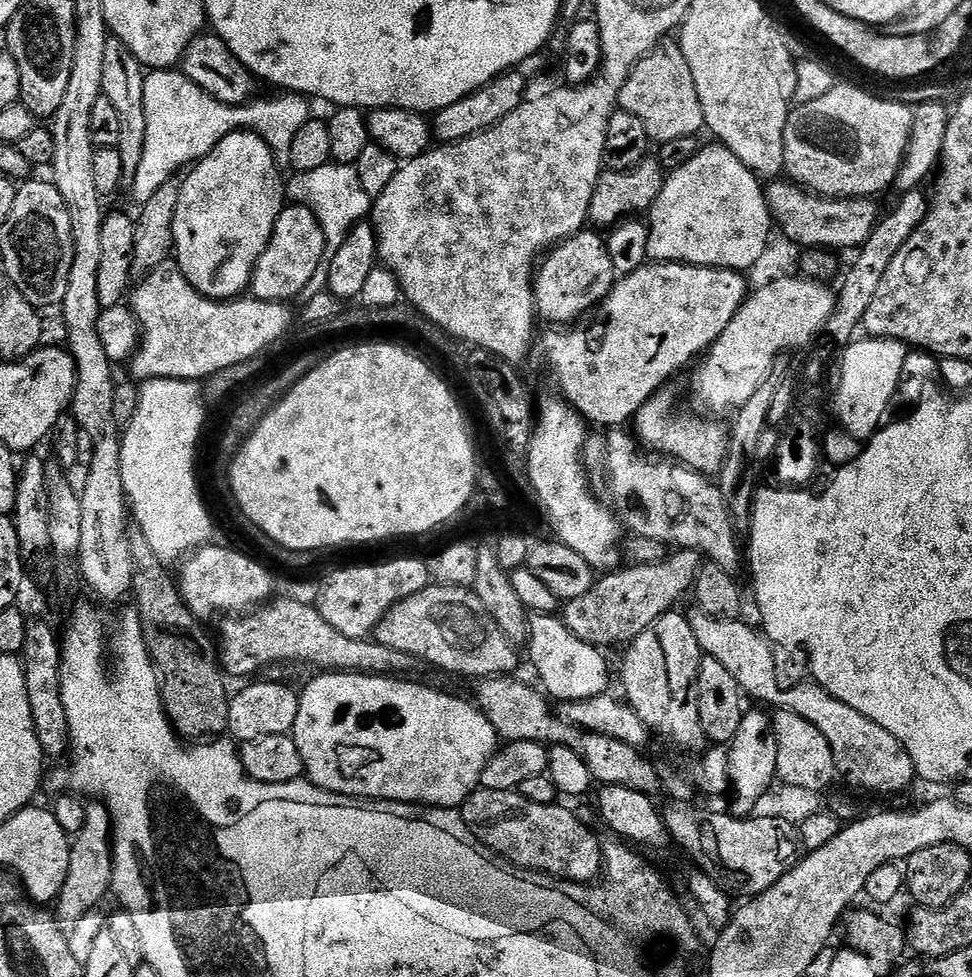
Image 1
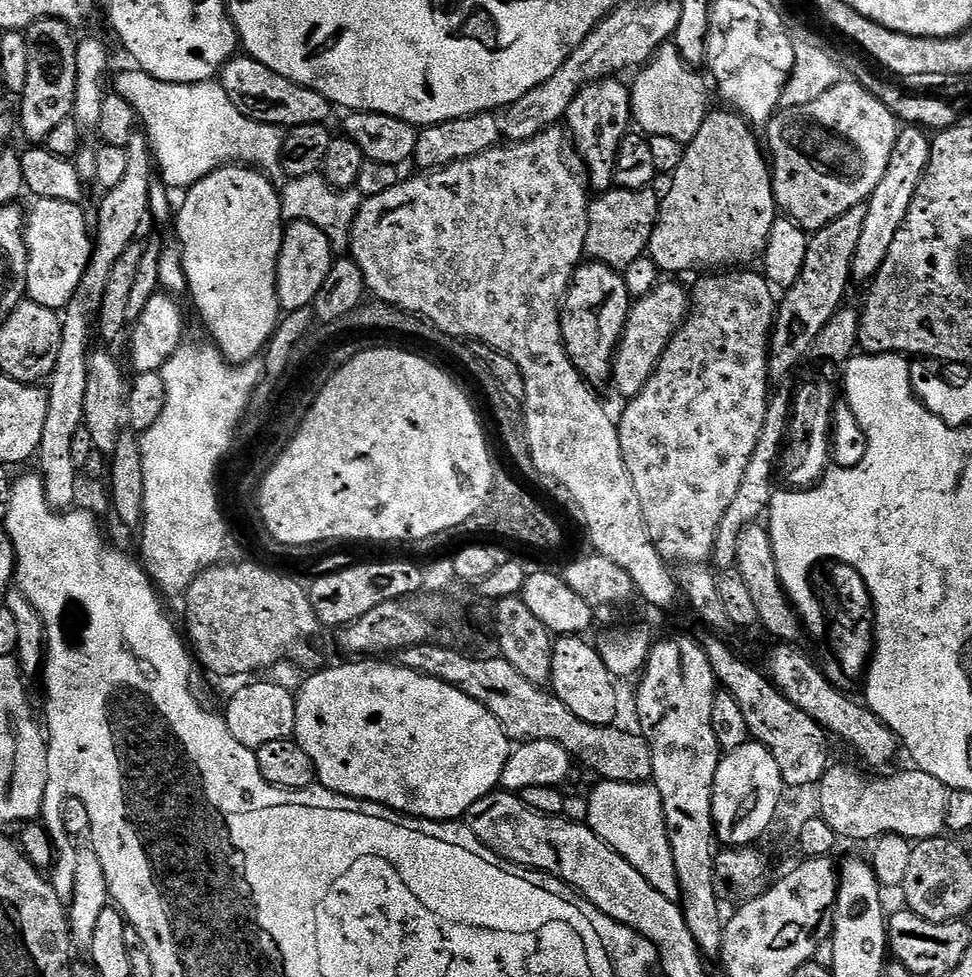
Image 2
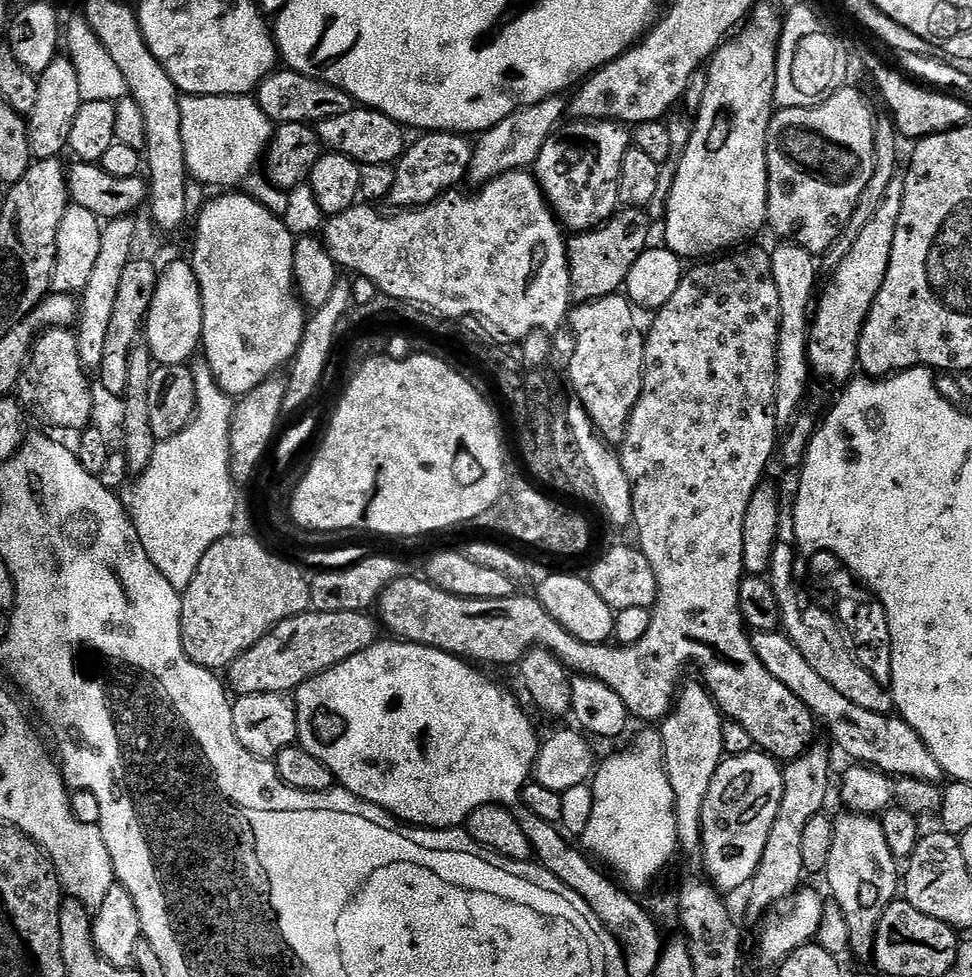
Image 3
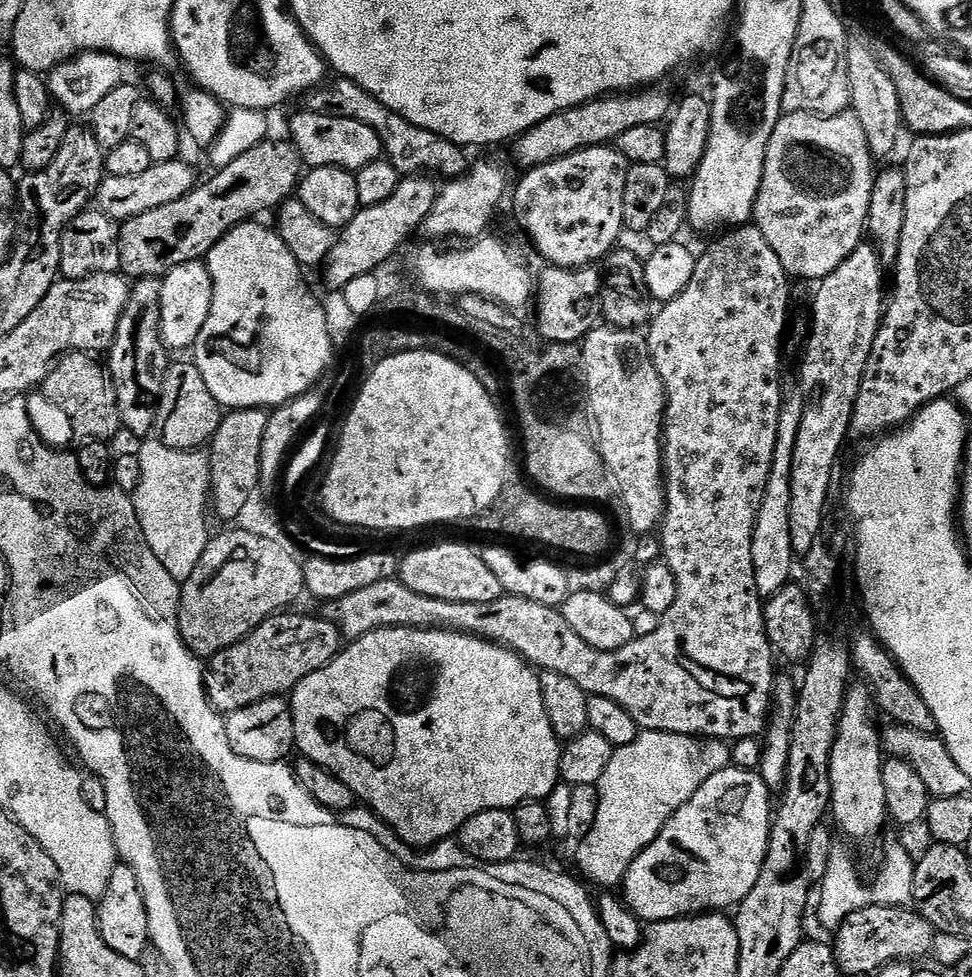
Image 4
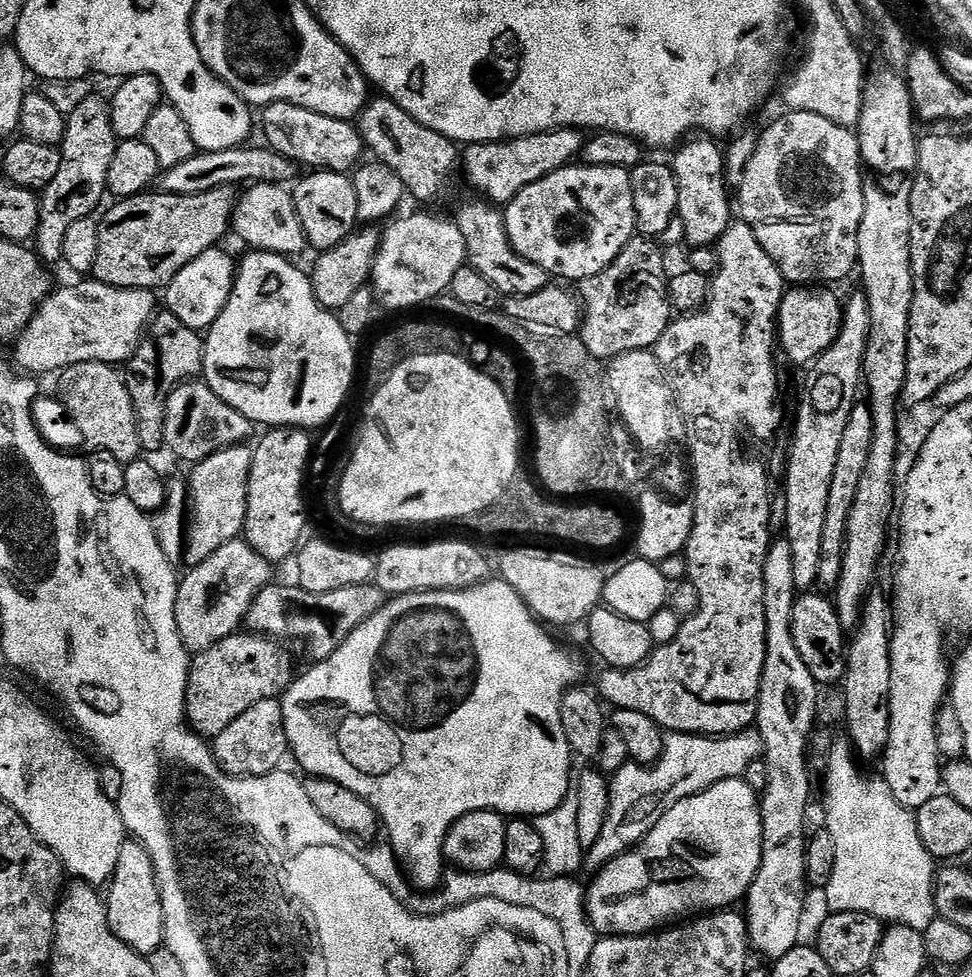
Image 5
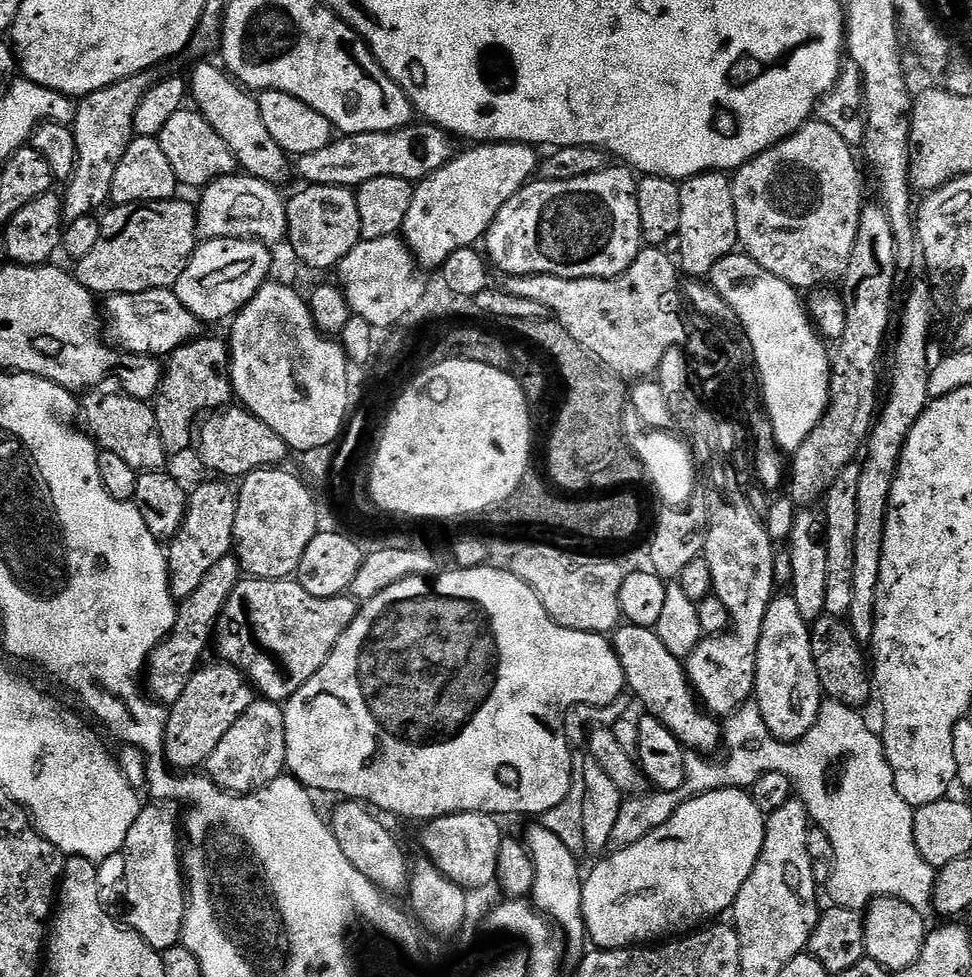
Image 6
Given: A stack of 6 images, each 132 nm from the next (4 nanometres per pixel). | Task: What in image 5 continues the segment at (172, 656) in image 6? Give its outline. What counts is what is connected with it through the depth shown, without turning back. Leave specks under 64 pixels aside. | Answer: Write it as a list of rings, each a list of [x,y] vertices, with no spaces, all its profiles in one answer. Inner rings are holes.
[[[243,538],[226,542],[226,546],[214,550],[214,554],[206,558],[206,562],[191,565],[187,570],[189,572],[185,576],[183,573],[176,589],[176,621],[178,634],[185,648],[192,654],[206,650],[214,646],[214,642],[222,642],[222,638],[233,636],[235,632],[241,631],[254,598],[263,588],[268,587],[273,579],[272,572],[274,572],[273,565],[253,550]]]

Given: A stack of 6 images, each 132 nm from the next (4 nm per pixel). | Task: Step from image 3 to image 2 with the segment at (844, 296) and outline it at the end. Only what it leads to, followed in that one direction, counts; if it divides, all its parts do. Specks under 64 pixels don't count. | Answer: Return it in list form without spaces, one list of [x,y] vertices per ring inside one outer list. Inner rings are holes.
[[[904,126],[897,131],[894,150],[890,154],[890,166],[886,166],[886,174],[882,174],[882,182],[874,186],[872,195],[866,201],[868,206],[866,222],[863,223],[862,234],[859,235],[852,262],[853,281],[871,281],[882,266],[882,262],[886,262],[886,254],[890,254],[894,234],[898,234],[902,222],[906,222],[910,202],[914,202],[914,194],[922,182],[922,174],[926,174],[932,141],[933,137],[922,127]]]

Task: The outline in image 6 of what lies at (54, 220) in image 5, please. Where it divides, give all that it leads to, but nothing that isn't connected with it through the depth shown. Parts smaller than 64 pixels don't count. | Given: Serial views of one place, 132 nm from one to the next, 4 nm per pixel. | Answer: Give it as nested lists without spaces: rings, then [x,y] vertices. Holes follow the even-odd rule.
[[[155,71],[139,72],[122,82],[114,82],[114,86],[106,86],[83,97],[76,104],[76,119],[71,130],[76,135],[78,158],[74,174],[66,181],[65,188],[68,189],[62,192],[65,221],[99,213],[111,201],[114,170],[118,170],[122,154],[126,154],[134,139],[134,110],[138,110],[138,102],[146,98],[149,90],[156,85],[157,79]]]

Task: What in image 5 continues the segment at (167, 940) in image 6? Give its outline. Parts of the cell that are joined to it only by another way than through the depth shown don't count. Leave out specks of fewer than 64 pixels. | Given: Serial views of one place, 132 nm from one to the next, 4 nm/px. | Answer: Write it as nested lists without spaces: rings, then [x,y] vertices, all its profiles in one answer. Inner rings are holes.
[[[132,838],[125,839],[122,850],[118,850],[118,866],[114,866],[106,891],[108,925],[117,938],[145,958],[164,944],[160,891],[156,885],[156,874],[152,871],[152,859],[143,844]]]

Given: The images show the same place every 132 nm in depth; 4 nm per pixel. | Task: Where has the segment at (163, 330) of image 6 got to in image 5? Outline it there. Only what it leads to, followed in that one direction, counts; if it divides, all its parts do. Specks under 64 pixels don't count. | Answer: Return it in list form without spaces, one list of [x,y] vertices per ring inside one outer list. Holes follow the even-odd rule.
[[[94,278],[81,280],[84,280],[81,284],[72,284],[69,288],[57,287],[49,292],[48,297],[36,309],[35,316],[25,326],[24,331],[16,337],[14,364],[21,373],[41,378],[40,376],[46,375],[47,372],[56,374],[76,363],[104,363],[120,366],[135,354],[136,348],[157,311],[158,305],[152,297],[155,295],[147,288],[111,288],[110,285],[98,282]]]

